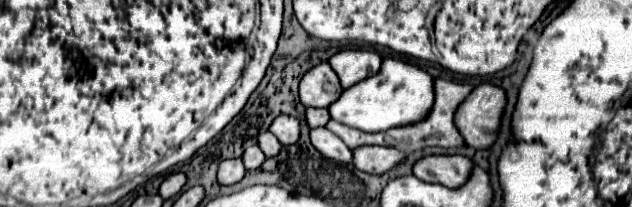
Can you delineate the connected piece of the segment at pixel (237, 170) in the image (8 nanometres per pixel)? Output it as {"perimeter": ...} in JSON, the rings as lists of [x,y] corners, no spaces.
{"perimeter":[[[232,158],[232,160],[224,160],[218,168],[218,182],[222,186],[230,186],[230,184],[236,184],[244,178],[246,174],[246,168],[244,168],[244,162],[242,158]]]}

